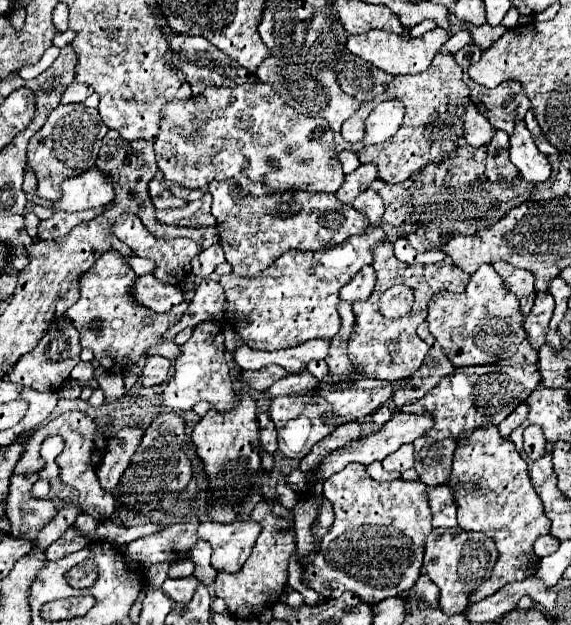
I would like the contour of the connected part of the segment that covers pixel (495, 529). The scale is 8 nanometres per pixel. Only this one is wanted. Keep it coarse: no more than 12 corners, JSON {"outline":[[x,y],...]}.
{"outline":[[497,428],[457,440],[459,526],[499,560],[471,604],[535,576],[549,520]]}

